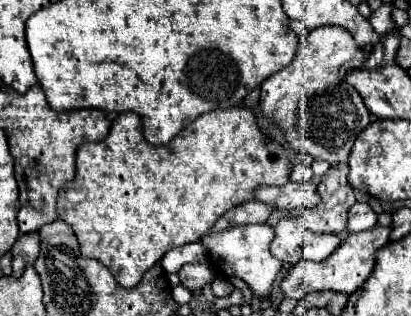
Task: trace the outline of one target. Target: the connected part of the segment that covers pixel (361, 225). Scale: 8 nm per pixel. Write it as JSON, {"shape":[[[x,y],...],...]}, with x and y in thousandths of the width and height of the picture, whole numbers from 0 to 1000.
{"shape":[[[864,642],[849,661],[849,687],[844,687],[844,731],[888,731],[912,718],[917,706],[917,680],[912,668],[898,655],[898,642]]]}

